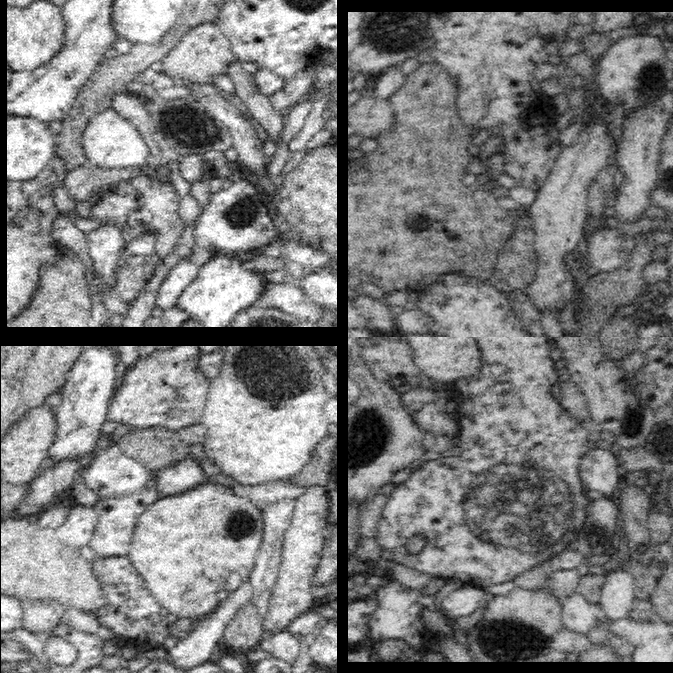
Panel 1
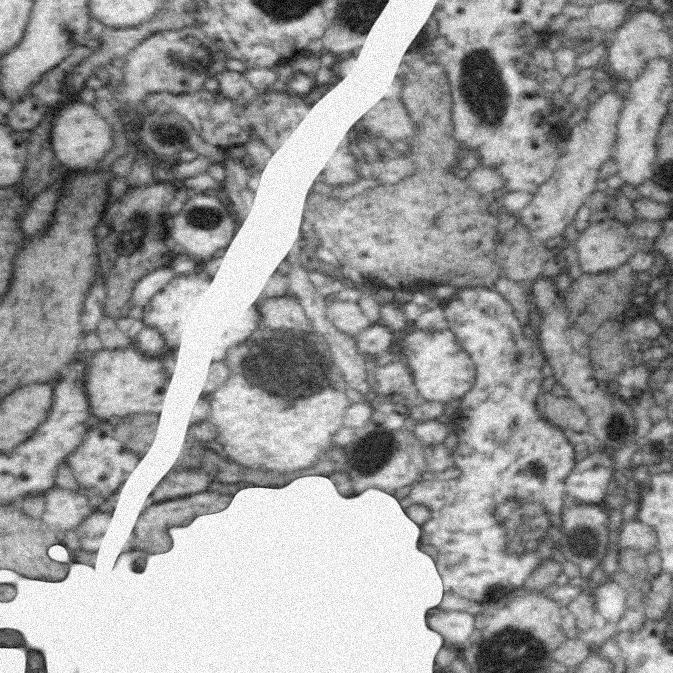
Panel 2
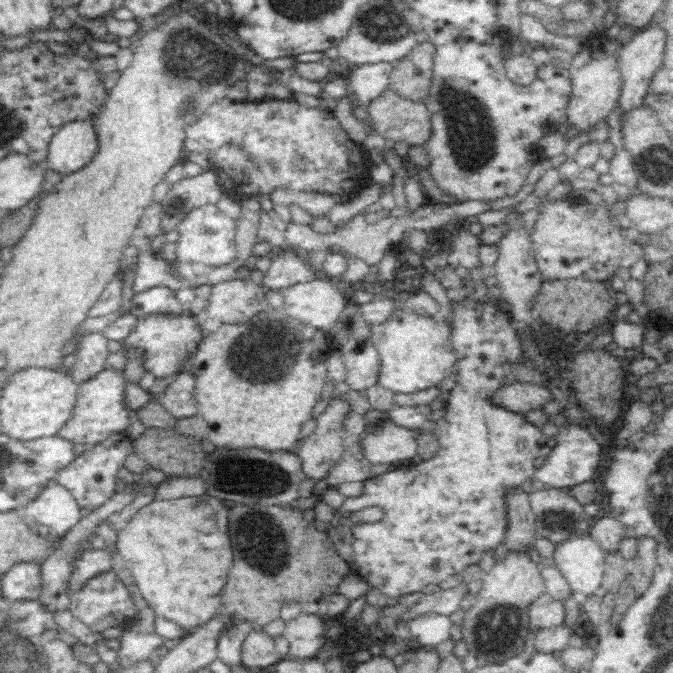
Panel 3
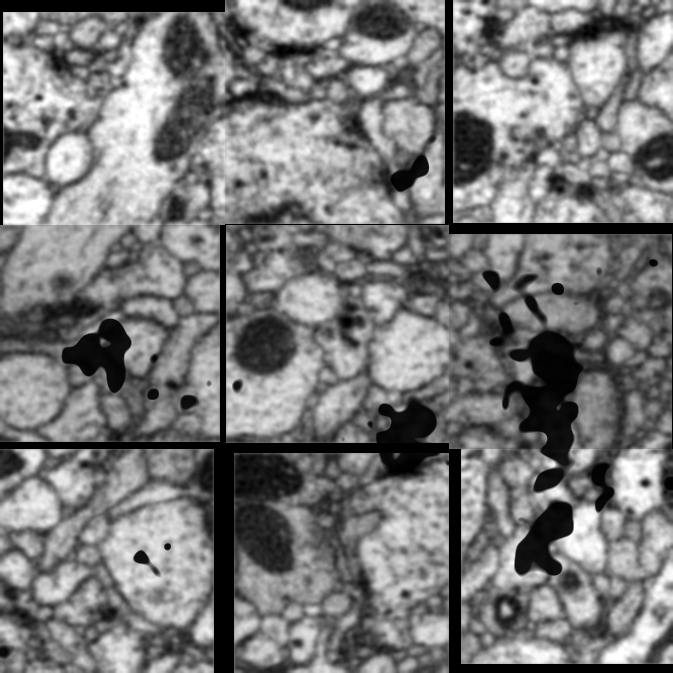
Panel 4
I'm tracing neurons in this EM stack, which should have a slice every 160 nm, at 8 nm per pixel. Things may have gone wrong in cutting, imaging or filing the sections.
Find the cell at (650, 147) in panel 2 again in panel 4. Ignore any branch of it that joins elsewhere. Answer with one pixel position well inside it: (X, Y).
(657, 38)

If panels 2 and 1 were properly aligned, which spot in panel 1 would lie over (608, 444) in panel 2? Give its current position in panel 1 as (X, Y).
(615, 431)

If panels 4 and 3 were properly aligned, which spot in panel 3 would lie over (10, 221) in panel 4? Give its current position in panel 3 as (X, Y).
(8, 209)

